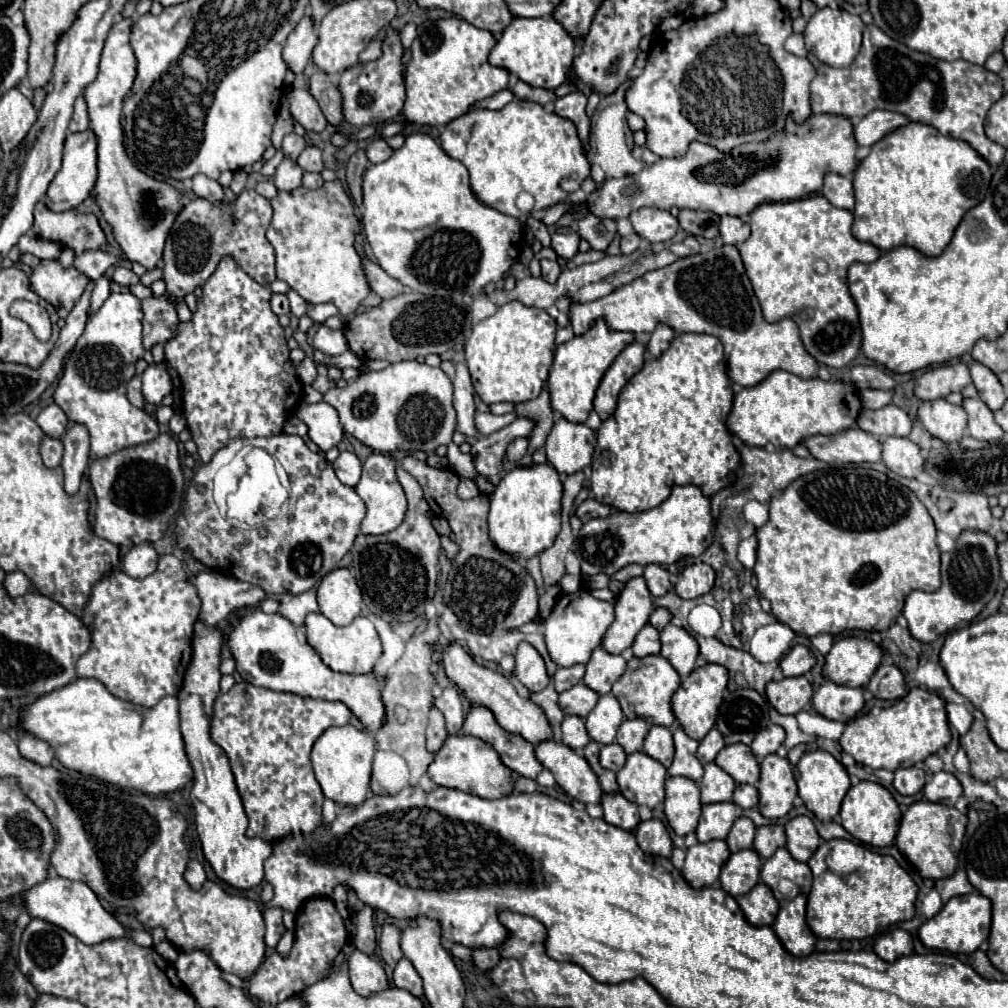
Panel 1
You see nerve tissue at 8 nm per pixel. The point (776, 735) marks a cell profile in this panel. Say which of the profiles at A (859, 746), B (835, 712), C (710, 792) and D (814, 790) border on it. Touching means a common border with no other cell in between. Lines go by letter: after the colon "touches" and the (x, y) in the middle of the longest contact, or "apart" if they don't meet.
A: apart
B: apart
C: apart
D: apart

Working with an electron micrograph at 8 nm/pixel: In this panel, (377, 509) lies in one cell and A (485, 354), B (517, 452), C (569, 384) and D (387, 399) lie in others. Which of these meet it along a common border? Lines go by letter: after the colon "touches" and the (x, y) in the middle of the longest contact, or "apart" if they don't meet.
A: apart
B: apart
C: apart
D: touches (384, 453)

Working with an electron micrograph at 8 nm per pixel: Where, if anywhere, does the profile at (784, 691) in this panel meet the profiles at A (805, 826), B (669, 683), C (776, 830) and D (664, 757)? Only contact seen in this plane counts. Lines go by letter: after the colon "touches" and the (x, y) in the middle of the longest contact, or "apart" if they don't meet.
A: apart
B: apart
C: apart
D: apart

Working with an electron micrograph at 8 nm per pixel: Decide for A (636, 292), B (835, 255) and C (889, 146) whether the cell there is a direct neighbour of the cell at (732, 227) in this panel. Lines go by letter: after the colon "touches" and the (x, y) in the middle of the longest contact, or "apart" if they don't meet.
A: touches (730, 244)
B: touches (749, 234)
C: apart

